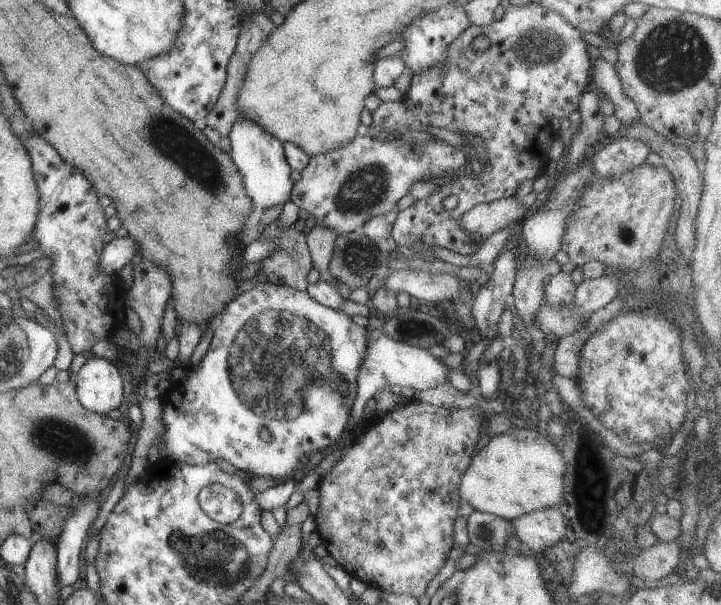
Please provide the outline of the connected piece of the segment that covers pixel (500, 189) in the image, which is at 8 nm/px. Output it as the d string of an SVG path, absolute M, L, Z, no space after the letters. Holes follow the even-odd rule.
M533 1L526 5L509 5L500 19L481 26L467 25L446 46L445 58L440 63L410 75L409 86L400 100L381 101L372 110L371 125L376 134L384 130L390 135L401 136L409 130L422 131L431 126L445 128L455 133L478 135L487 156L479 175L465 173L452 182L438 185L432 194L415 199L412 205L399 211L390 232L397 246L410 248L413 242L423 242L430 248L440 246L467 256L481 250L485 237L464 231L459 224L460 216L479 203L515 196L516 188L523 181L532 181L544 170L549 161L547 150L554 140L549 118L567 117L573 112L589 81L592 62L585 44L581 32L557 11L546 9ZM478 34L484 34L489 40L489 46L482 54L475 54L470 47L471 40ZM447 196L457 198L457 205L451 210L446 210L441 205L441 200Z

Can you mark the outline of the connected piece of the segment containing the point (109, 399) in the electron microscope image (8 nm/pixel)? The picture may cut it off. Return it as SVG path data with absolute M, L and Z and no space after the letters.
M89 358L76 372L75 394L79 404L92 413L104 414L117 408L123 400L121 376L112 362Z

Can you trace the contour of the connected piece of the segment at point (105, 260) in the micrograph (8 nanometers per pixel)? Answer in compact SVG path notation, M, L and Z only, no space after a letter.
M127 234L116 236L102 248L98 269L106 275L117 276L125 264L138 259L138 244Z

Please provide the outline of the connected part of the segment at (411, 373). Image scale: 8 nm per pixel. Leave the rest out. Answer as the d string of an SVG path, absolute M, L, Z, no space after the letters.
M366 327L365 330L368 344L356 378L356 397L350 410L349 422L333 444L307 456L307 462L304 464L307 471L314 469L325 455L329 454L334 448L339 447L341 440L348 434L352 436L355 426L363 420L363 405L380 388L398 384L401 387L409 386L415 391L424 391L445 383L449 384L448 374L451 369L445 366L439 357L433 357L427 349L410 346L401 341L395 342L387 338L381 331L379 332L379 330L369 330Z

